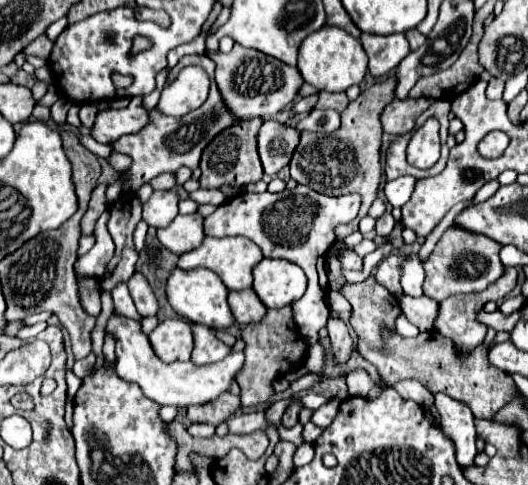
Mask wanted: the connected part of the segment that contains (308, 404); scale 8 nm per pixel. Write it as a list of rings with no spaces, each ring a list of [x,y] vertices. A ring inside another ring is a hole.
[[[309,393],[305,395],[305,398],[301,398],[301,402],[303,402],[303,406],[305,408],[309,408],[312,410],[318,409],[327,401],[328,399],[326,399],[324,396],[314,393]]]

